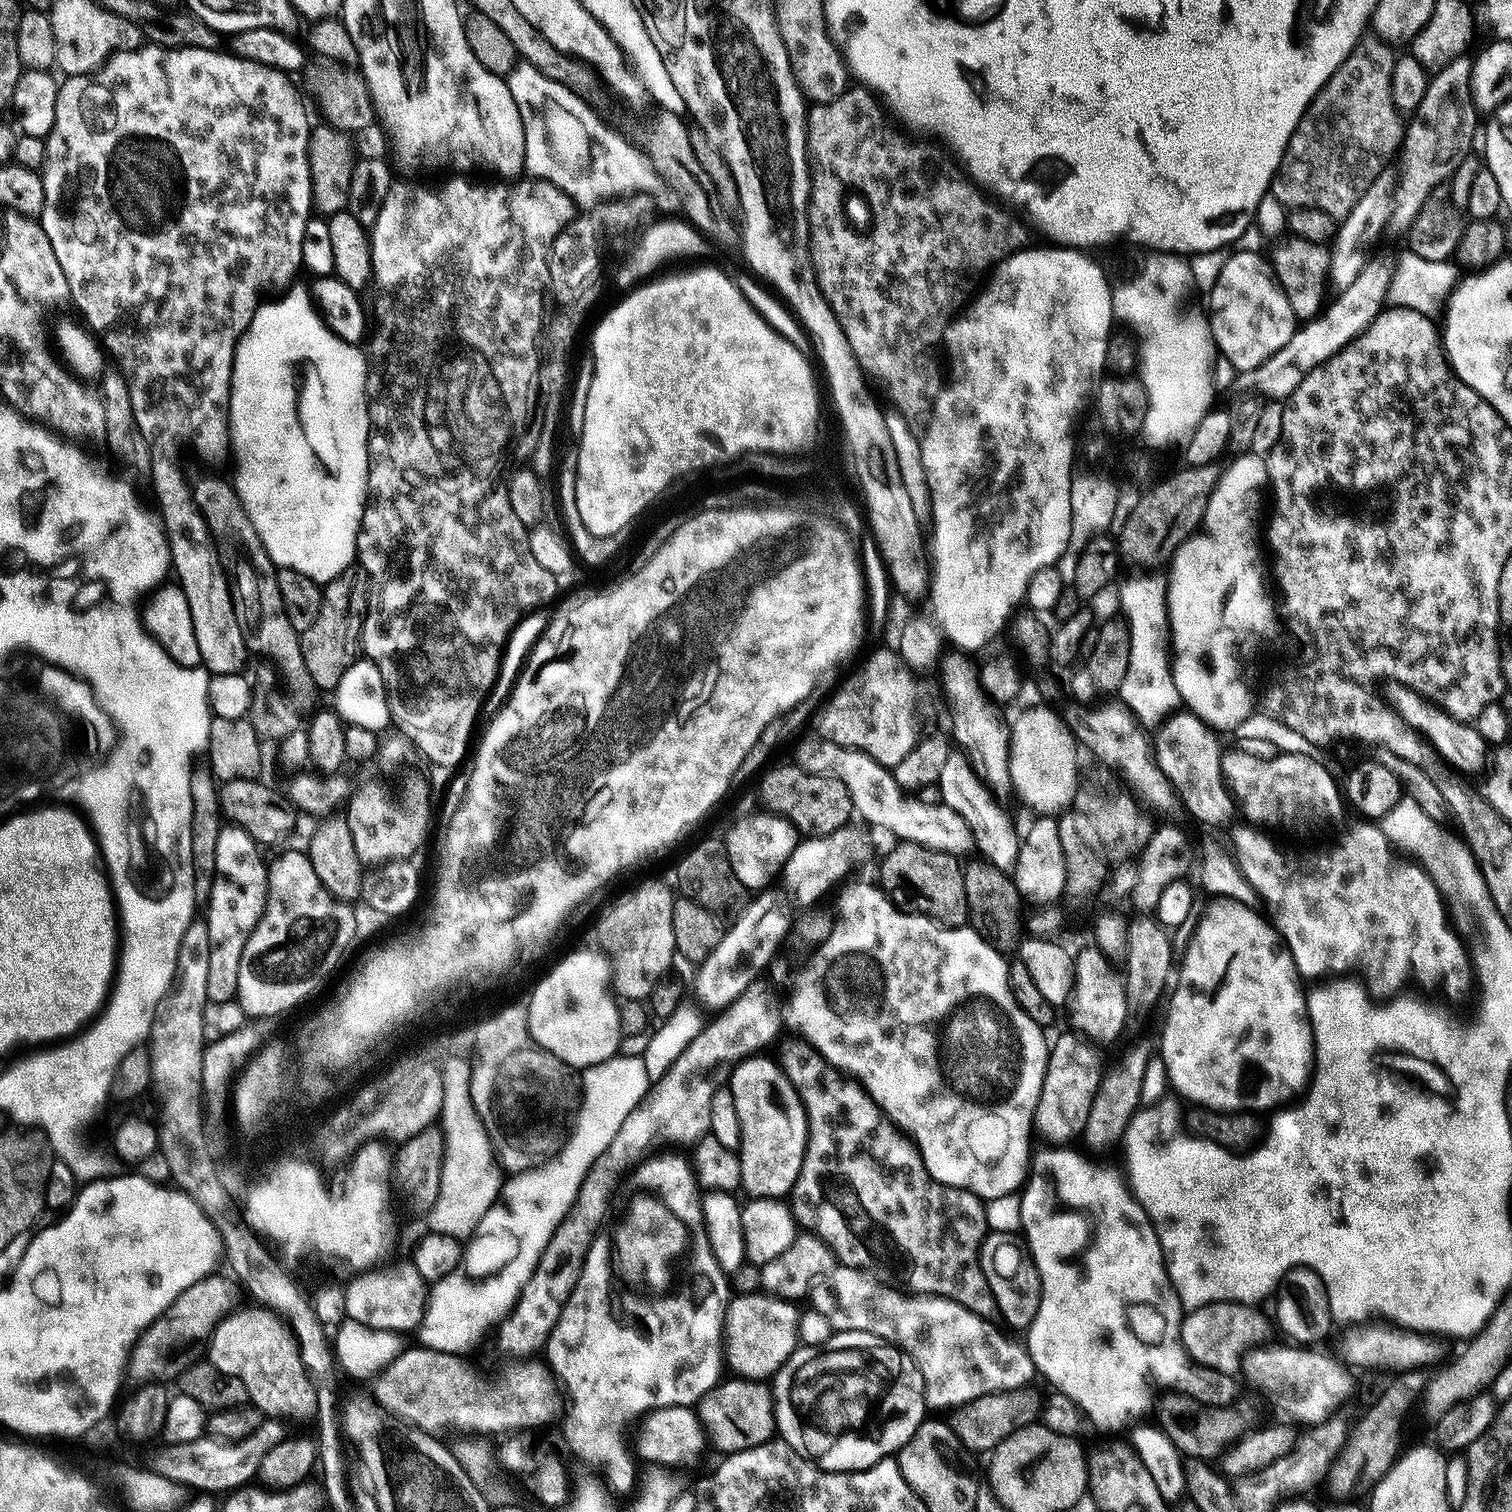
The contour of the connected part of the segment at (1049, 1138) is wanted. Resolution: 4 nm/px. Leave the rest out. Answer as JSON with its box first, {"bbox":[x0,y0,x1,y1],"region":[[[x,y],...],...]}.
{"bbox":[1030,1031,1102,1146],"region":[[[1067,1031],[1051,1041],[1046,1074],[1042,1078],[1042,1094],[1038,1094],[1038,1106],[1030,1123],[1048,1146],[1071,1145],[1072,1139],[1083,1133],[1086,1114],[1090,1114],[1090,1102],[1094,1102],[1102,1075],[1101,1049],[1075,1031]]]}

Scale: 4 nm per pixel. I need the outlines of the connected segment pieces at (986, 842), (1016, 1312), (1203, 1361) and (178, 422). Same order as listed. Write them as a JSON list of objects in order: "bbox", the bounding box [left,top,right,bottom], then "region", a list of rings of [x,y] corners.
[{"bbox":[938,750,1021,873],"region":[[[954,750],[946,758],[946,766],[942,766],[938,783],[941,788],[942,803],[950,806],[950,810],[954,810],[954,814],[958,814],[962,822],[966,822],[966,826],[971,830],[975,851],[998,870],[1011,873],[1016,867],[1021,837],[1018,832],[1016,836],[1011,820],[996,805],[999,803],[994,799],[989,788],[980,781],[978,774],[972,769],[972,763],[963,752]]]},{"bbox":[980,1231,1040,1330],"region":[[[989,1231],[980,1244],[980,1269],[996,1303],[999,1319],[1004,1319],[1009,1329],[1027,1330],[1038,1314],[1040,1275],[1025,1245],[1013,1233]]]},{"bbox":[1180,1301,1274,1374],"region":[[[1232,1301],[1210,1303],[1191,1309],[1180,1322],[1180,1341],[1189,1358],[1204,1368],[1232,1374],[1241,1367],[1244,1354],[1251,1348],[1263,1345],[1274,1332],[1274,1324],[1255,1307],[1233,1304]]]},{"bbox":[38,42,313,676],"region":[[[148,42],[143,46],[130,50],[129,52],[116,52],[106,63],[100,67],[97,72],[92,72],[88,76],[70,76],[60,84],[58,90],[58,106],[54,110],[54,126],[50,134],[46,137],[46,154],[44,155],[44,166],[42,169],[42,186],[46,190],[46,202],[42,206],[42,214],[38,217],[42,230],[46,230],[46,238],[50,238],[50,246],[54,246],[54,254],[58,258],[58,266],[62,266],[62,274],[66,274],[68,283],[68,294],[71,303],[76,303],[78,311],[84,315],[84,320],[89,324],[87,327],[99,338],[105,349],[112,351],[112,356],[116,359],[115,367],[128,380],[128,389],[130,390],[130,406],[134,406],[134,422],[138,422],[140,432],[148,440],[152,454],[150,473],[152,472],[152,486],[156,490],[156,504],[160,507],[158,519],[164,526],[164,537],[168,539],[168,553],[172,556],[170,565],[171,571],[176,572],[175,579],[178,581],[180,588],[186,594],[186,603],[190,606],[190,619],[194,622],[194,634],[198,637],[198,654],[203,667],[207,668],[212,676],[225,676],[226,674],[241,674],[245,671],[244,663],[250,659],[248,643],[244,640],[244,631],[240,628],[240,623],[234,610],[232,601],[232,585],[230,583],[230,572],[222,559],[222,553],[212,536],[211,529],[208,528],[208,520],[203,513],[198,510],[198,506],[192,497],[192,485],[189,477],[184,477],[184,468],[180,465],[180,451],[183,450],[184,444],[189,444],[198,455],[204,460],[220,460],[227,454],[230,449],[230,401],[232,399],[232,364],[236,361],[236,343],[240,336],[250,324],[250,318],[256,313],[256,309],[262,303],[260,291],[268,288],[271,284],[289,285],[293,278],[292,275],[302,268],[302,233],[306,230],[306,222],[313,215],[312,206],[312,179],[310,178],[310,162],[308,161],[308,133],[310,123],[308,124],[308,112],[300,102],[300,96],[292,86],[289,73],[279,72],[276,68],[271,68],[258,62],[244,60],[241,56],[234,56],[221,50],[213,48],[160,48],[156,44]]]}]

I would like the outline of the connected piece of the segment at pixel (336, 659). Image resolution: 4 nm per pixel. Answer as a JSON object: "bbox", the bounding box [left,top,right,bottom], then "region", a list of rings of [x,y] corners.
{"bbox":[300,566,366,689],"region":[[[353,566],[338,578],[323,585],[322,610],[318,610],[318,618],[314,618],[310,630],[300,633],[302,658],[317,689],[336,689],[342,674],[346,674],[346,670],[350,670],[350,666],[358,659],[358,653],[361,651],[360,634],[364,630],[366,600],[363,595],[356,596],[356,580],[364,579],[364,569]]]}

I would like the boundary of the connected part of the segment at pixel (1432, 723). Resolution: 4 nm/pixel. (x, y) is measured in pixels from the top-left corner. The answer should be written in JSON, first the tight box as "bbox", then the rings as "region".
{"bbox":[1382,683,1490,773],"region":[[[1389,683],[1385,688],[1388,689],[1382,692],[1383,699],[1395,712],[1398,719],[1406,727],[1419,732],[1443,759],[1445,756],[1454,767],[1461,768],[1464,772],[1481,771],[1480,773],[1483,773],[1485,771],[1490,745],[1482,738],[1482,734],[1478,734],[1478,730],[1471,723],[1454,719],[1450,713],[1442,708],[1437,708],[1435,704],[1425,700],[1404,684]]]}

